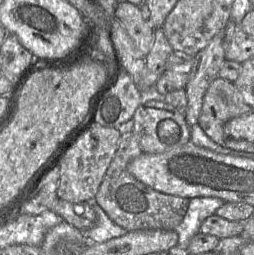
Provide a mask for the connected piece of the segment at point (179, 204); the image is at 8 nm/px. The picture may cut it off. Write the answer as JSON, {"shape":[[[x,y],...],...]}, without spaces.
{"shape":[[[133,132],[123,133],[94,199],[111,220],[127,231],[144,229],[175,231],[188,210],[189,199],[159,192],[133,177],[128,171],[128,165],[142,153],[136,135]]]}

